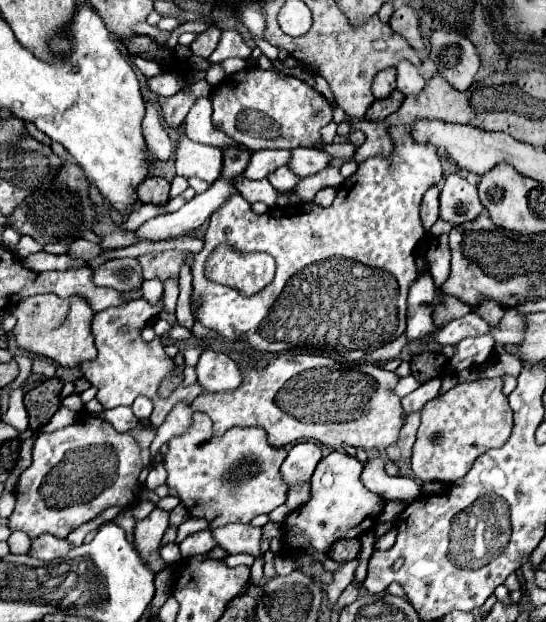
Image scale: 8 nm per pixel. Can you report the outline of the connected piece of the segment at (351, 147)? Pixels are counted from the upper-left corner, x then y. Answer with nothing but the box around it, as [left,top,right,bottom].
[320,142,356,158]

